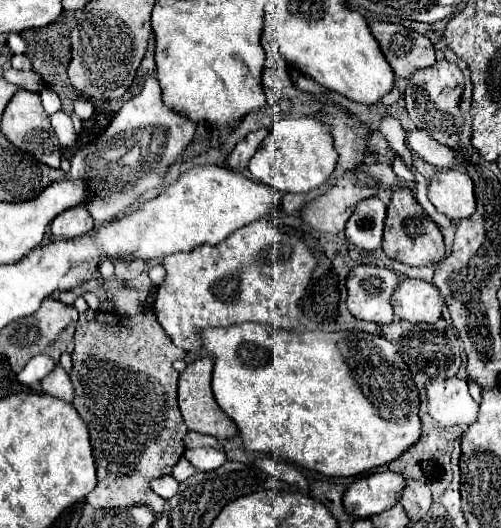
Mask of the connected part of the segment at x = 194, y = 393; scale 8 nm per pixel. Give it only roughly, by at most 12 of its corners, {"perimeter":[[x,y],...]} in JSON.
{"perimeter":[[213,359],[179,375],[179,411],[189,431],[237,435],[211,391]]}

